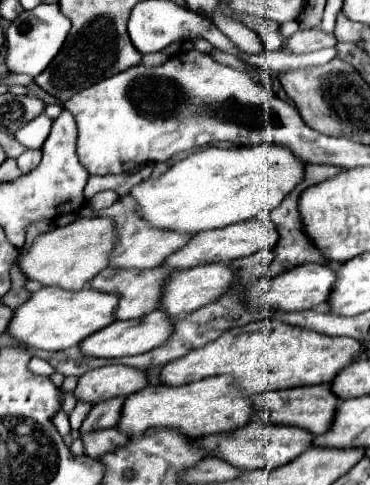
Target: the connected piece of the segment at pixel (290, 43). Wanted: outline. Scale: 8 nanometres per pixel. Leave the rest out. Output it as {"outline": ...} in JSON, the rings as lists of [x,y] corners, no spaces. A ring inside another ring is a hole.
{"outline":[[[313,26],[313,28],[303,28],[303,30],[295,32],[287,40],[287,50],[295,52],[295,54],[305,54],[305,52],[315,52],[315,50],[329,48],[335,44],[337,44],[337,40],[333,34],[327,34],[319,26]]]}

